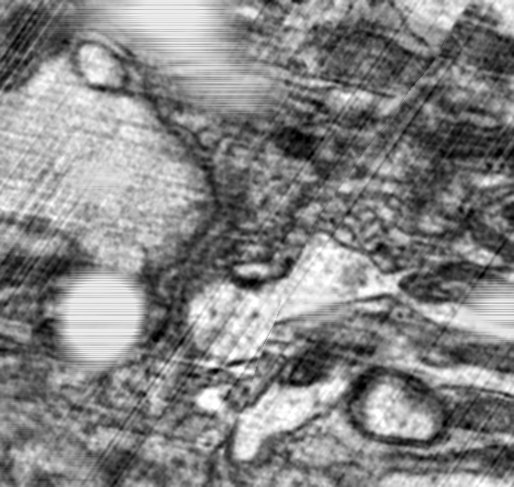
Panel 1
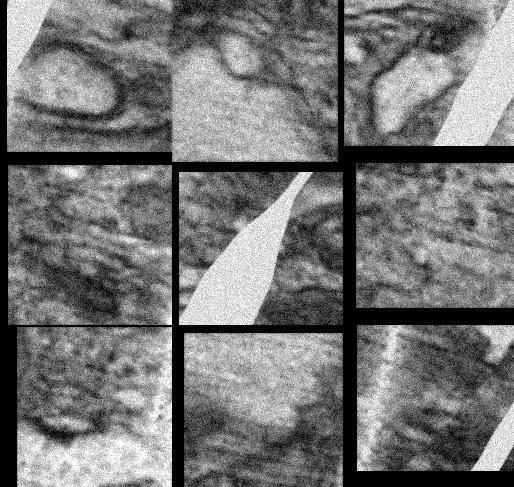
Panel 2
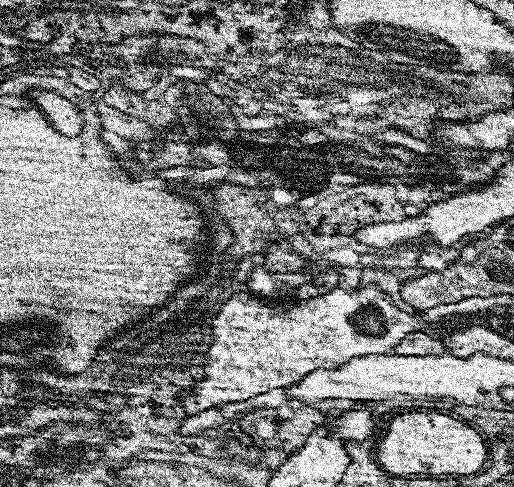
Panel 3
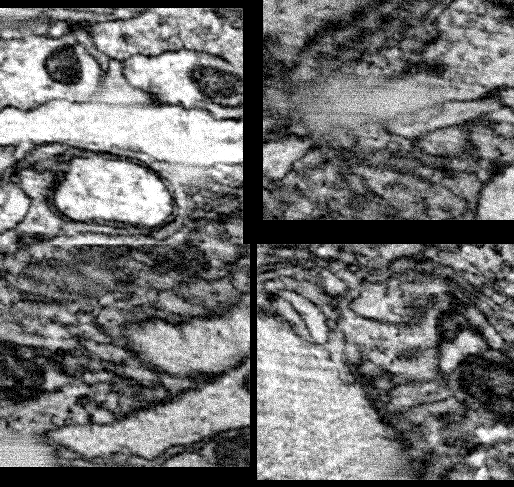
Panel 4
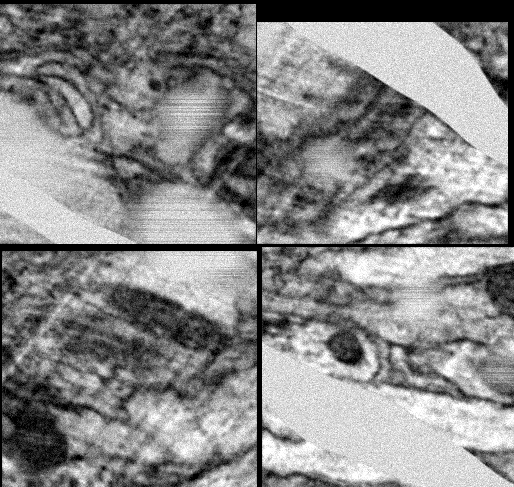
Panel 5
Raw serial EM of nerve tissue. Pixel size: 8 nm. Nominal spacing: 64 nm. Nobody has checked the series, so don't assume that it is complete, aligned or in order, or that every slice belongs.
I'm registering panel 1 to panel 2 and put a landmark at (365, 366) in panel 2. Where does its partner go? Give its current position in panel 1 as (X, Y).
(371, 61)

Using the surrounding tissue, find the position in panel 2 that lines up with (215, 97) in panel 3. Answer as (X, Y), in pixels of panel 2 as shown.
(52, 224)

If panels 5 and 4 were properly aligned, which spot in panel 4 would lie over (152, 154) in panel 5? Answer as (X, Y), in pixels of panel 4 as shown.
(391, 356)

